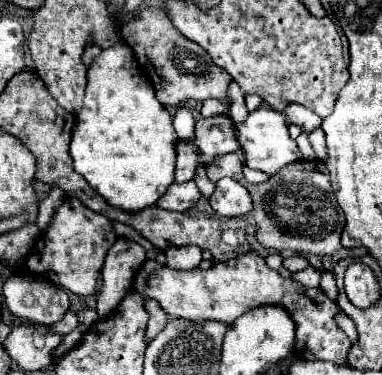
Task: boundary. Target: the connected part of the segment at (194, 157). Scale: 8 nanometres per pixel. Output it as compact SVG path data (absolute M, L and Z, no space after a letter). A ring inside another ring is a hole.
M220 114L212 118L200 118L196 122L194 140L178 140L176 144L176 182L182 184L192 180L198 166L208 166L214 158L238 150L240 144L236 126L230 116Z

